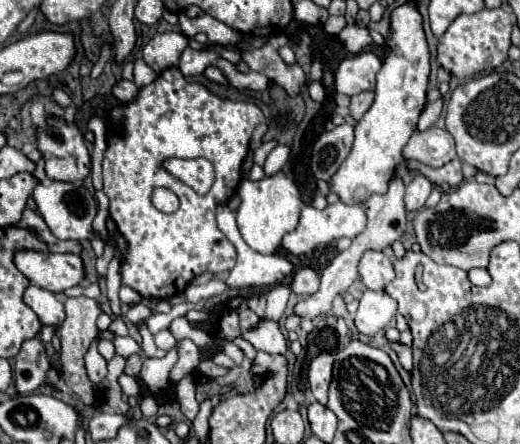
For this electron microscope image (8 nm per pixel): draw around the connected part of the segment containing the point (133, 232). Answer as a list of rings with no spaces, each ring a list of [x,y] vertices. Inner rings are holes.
[[[169,67],[169,69],[161,71],[153,83],[141,87],[141,89],[139,89],[139,95],[137,95],[133,101],[129,101],[129,103],[125,103],[125,105],[121,105],[121,107],[115,107],[115,109],[111,111],[111,121],[113,121],[115,125],[119,125],[123,133],[121,133],[121,135],[115,135],[115,133],[113,133],[113,135],[109,135],[109,139],[107,139],[107,151],[105,151],[105,159],[103,159],[103,191],[105,191],[105,195],[107,195],[109,201],[111,201],[111,205],[109,205],[109,215],[111,215],[111,219],[115,221],[117,231],[119,231],[119,233],[125,237],[125,241],[127,241],[127,251],[125,251],[125,257],[123,257],[121,269],[119,269],[119,273],[121,273],[121,285],[127,285],[127,287],[135,289],[143,299],[169,299],[169,297],[181,295],[181,293],[187,289],[187,285],[191,283],[191,279],[197,277],[197,275],[201,275],[201,273],[205,273],[205,271],[209,271],[209,273],[213,273],[213,275],[223,275],[223,273],[227,273],[227,271],[231,271],[233,265],[235,265],[237,253],[235,253],[235,247],[233,247],[233,245],[225,239],[225,235],[221,235],[221,231],[217,229],[215,211],[217,211],[217,205],[219,205],[219,203],[225,203],[225,201],[229,201],[229,199],[235,195],[235,189],[237,189],[237,185],[239,185],[241,179],[243,179],[243,167],[241,167],[241,163],[245,161],[245,157],[247,157],[247,153],[249,153],[251,133],[255,131],[255,127],[257,127],[259,123],[265,121],[261,109],[259,109],[255,103],[221,99],[221,97],[213,95],[205,85],[187,81],[177,67]],[[167,157],[181,157],[181,159],[205,157],[205,159],[211,159],[211,163],[213,163],[213,167],[215,167],[215,185],[213,185],[213,189],[211,189],[207,195],[197,195],[195,191],[191,191],[187,185],[183,185],[179,179],[175,179],[173,175],[169,175],[169,173],[163,169],[161,163],[163,163],[163,159],[167,159]],[[155,187],[171,189],[171,191],[179,197],[181,205],[179,205],[179,209],[177,209],[175,213],[167,215],[167,213],[161,213],[161,211],[157,211],[157,209],[153,207],[153,203],[151,203],[151,193],[153,193]]]

